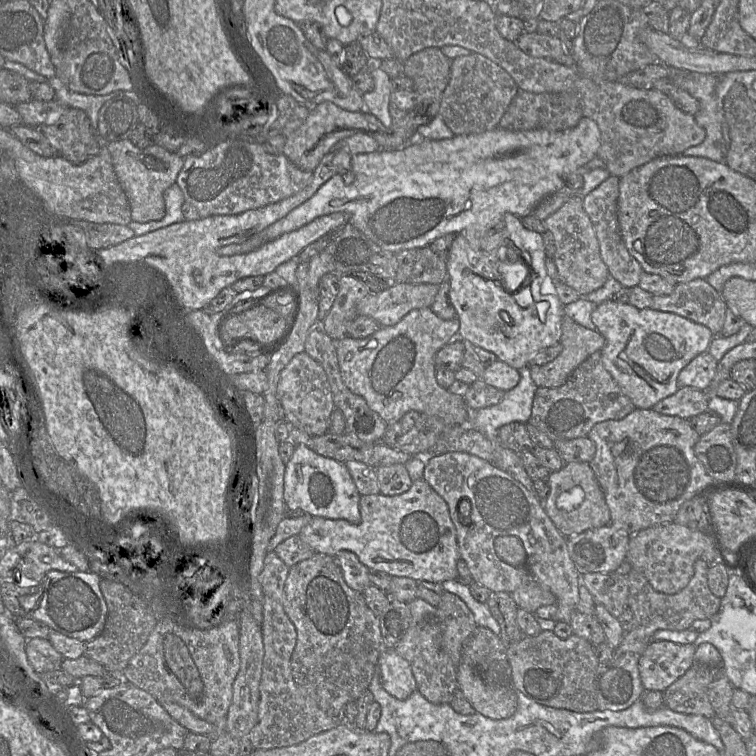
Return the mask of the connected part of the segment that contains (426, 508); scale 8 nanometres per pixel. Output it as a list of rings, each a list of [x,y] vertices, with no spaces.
[[[424,478],[415,480],[410,489],[400,495],[362,495],[360,514],[359,524],[312,517],[299,536],[315,553],[334,557],[341,551],[351,551],[370,571],[435,583],[457,579],[460,555],[455,526],[447,503]]]

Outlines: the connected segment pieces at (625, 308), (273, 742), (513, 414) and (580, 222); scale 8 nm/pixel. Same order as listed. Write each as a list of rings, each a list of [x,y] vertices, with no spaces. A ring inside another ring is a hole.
[[[614,299],[598,304],[591,318],[605,338],[605,345],[600,351],[604,368],[632,401],[635,409],[652,409],[659,401],[677,392],[679,389],[677,378],[680,371],[694,357],[707,351],[714,337],[708,327],[678,314],[653,308],[640,309],[630,303],[620,303]]]
[[[268,552],[260,574],[263,592],[262,635],[264,659],[259,685],[258,722],[249,737],[254,749],[288,747],[301,743],[321,732],[345,723],[341,718],[332,718],[319,708],[317,703],[295,683],[290,666],[291,656],[297,642],[295,626],[284,610],[284,584],[289,567],[273,552]]]
[[[530,367],[519,369],[520,381],[517,386],[508,392],[505,392],[503,399],[496,405],[482,408],[470,413],[467,426],[479,431],[489,439],[496,441],[497,431],[504,425],[512,422],[520,422],[526,424],[532,413],[532,405],[537,385],[531,378]]]
[[[580,195],[570,196],[564,205],[544,221],[554,238],[553,261],[560,279],[581,296],[603,286],[610,275],[608,267],[600,255],[600,246],[593,224],[584,210],[583,198]]]

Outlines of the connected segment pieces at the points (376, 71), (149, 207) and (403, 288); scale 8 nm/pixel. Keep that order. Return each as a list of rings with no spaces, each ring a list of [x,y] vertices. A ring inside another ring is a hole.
[[[372,63],[370,73],[374,79],[374,88],[372,91],[363,94],[366,110],[385,127],[391,127],[392,117],[389,104],[392,94],[392,79],[379,67],[378,63]]]
[[[129,139],[110,142],[107,149],[116,177],[129,201],[131,220],[140,223],[161,220],[165,216],[164,191],[176,183],[184,158],[154,143],[139,148]]]
[[[391,283],[384,291],[361,299],[357,315],[369,316],[381,326],[392,326],[411,310],[431,307],[438,290],[436,284]]]

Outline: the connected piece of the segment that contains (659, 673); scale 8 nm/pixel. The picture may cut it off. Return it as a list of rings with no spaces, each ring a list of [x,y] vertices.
[[[652,641],[639,659],[639,674],[645,691],[661,691],[693,665],[696,646],[672,641]]]

